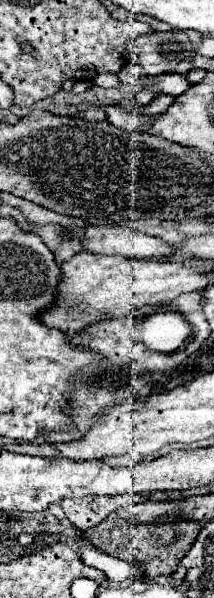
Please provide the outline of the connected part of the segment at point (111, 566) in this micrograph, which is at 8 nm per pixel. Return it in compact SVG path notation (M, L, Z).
M79 539L79 547L81 547L81 561L85 565L91 565L99 571L105 573L105 577L109 581L125 581L129 577L133 577L133 567L117 557L111 557L111 555L103 555L99 551L95 551L87 541Z

